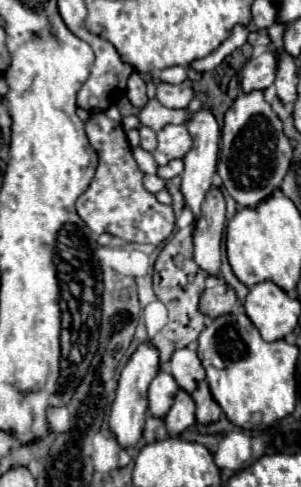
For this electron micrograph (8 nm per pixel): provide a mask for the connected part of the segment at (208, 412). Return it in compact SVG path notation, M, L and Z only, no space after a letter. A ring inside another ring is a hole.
M202 381L202 385L198 385L198 389L192 393L192 397L194 397L194 403L196 403L196 421L198 423L208 425L208 423L214 423L214 421L220 419L222 409L214 401L206 381Z

